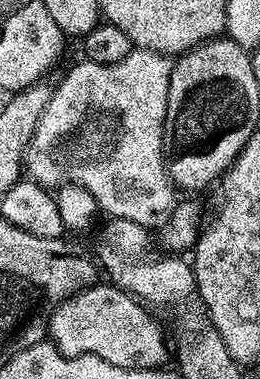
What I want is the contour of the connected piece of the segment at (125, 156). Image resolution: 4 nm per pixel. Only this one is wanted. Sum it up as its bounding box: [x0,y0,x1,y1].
[24,48,178,227]

